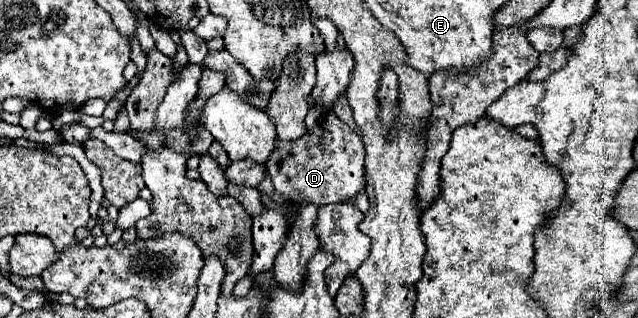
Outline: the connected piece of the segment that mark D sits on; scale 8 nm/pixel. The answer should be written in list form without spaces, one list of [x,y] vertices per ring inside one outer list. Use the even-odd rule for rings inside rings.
[[[333,111],[317,119],[311,133],[293,141],[275,141],[275,149],[269,157],[267,171],[273,179],[273,187],[293,203],[327,205],[335,201],[347,201],[355,197],[365,185],[365,149],[357,133],[345,125]]]

